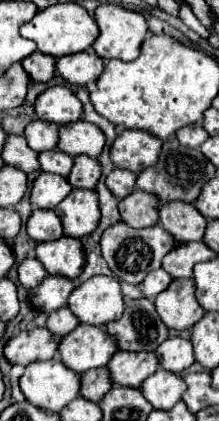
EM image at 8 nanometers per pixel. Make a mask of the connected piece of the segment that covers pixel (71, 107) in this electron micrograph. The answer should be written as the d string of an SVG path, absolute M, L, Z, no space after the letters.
M56 85L38 95L36 113L40 119L66 125L82 117L82 103L68 87Z

